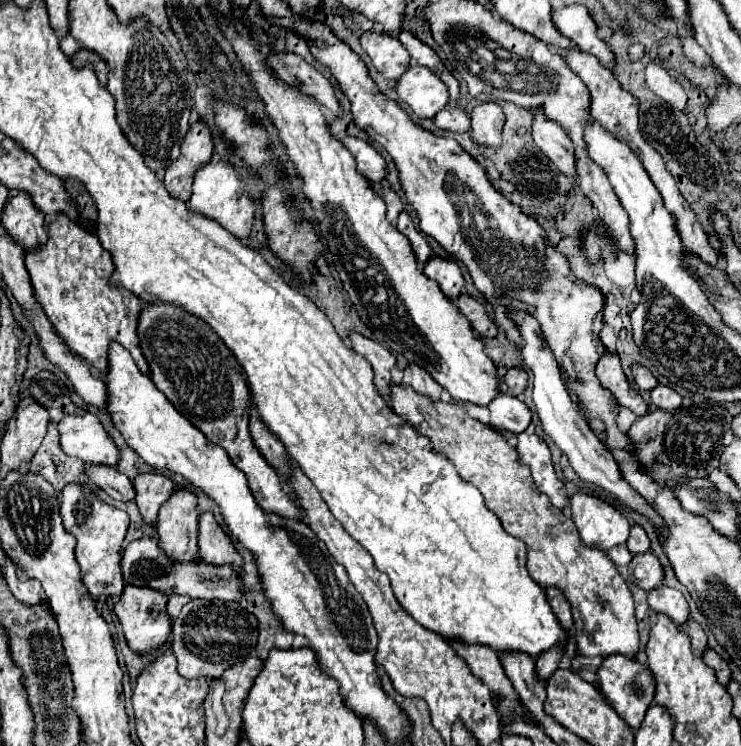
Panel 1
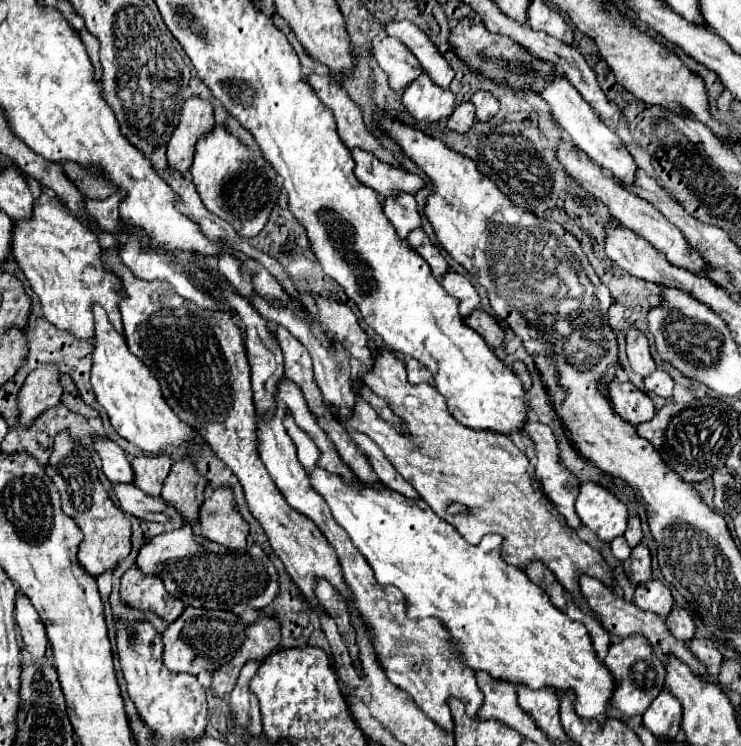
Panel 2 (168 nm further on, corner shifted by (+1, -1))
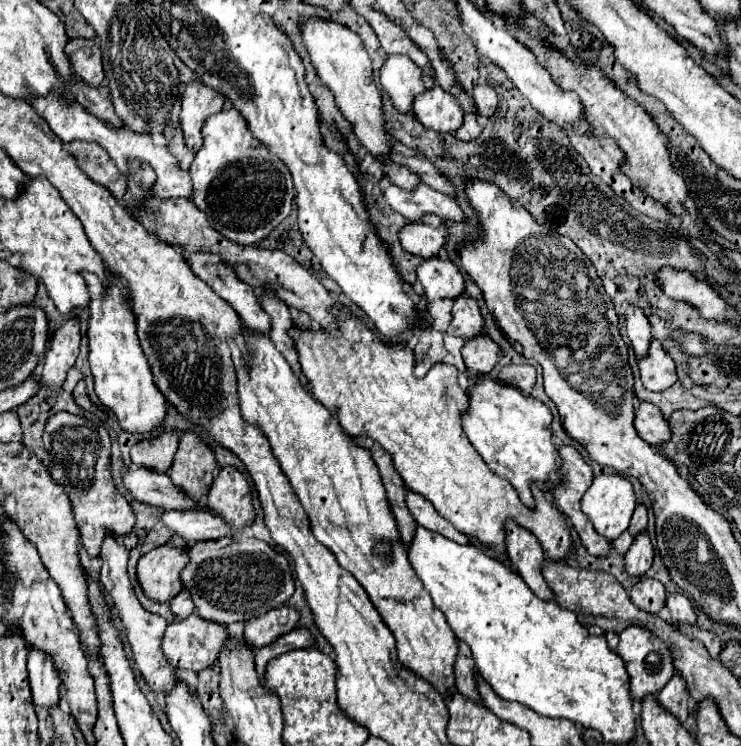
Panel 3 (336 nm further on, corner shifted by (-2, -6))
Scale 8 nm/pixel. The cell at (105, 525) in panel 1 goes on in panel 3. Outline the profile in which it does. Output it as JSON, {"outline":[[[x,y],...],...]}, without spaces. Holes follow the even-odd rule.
{"outline":[[[57,412],[57,414],[51,414],[45,424],[43,444],[51,456],[49,472],[53,480],[63,484],[71,500],[73,518],[81,534],[81,544],[89,552],[89,556],[95,558],[103,542],[103,532],[107,528],[115,528],[115,532],[119,532],[119,538],[121,538],[135,524],[135,514],[129,502],[117,492],[113,484],[109,432],[105,426],[97,426],[85,416]]]}

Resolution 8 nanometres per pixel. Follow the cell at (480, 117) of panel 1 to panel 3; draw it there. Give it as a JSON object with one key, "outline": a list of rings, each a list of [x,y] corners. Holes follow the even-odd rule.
{"outline":[[[475,86],[471,90],[473,94],[473,100],[475,100],[475,106],[477,106],[477,114],[483,116],[483,118],[489,118],[495,114],[497,110],[497,94],[491,86]]]}

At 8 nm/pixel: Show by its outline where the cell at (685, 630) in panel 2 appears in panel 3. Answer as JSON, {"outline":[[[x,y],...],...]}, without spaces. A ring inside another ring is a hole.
{"outline":[[[671,592],[667,596],[667,604],[665,604],[671,612],[673,622],[687,622],[693,624],[695,622],[695,612],[693,612],[693,604],[689,602],[687,596],[683,596],[681,592]]]}

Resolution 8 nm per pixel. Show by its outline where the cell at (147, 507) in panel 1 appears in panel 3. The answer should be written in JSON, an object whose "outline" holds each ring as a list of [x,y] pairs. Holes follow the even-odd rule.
{"outline":[[[165,430],[157,436],[149,436],[133,444],[131,460],[141,468],[149,468],[155,472],[167,472],[173,464],[177,444],[179,444],[179,432]]]}

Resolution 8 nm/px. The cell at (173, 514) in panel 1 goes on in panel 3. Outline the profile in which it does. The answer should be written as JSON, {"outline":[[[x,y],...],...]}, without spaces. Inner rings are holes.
{"outline":[[[183,432],[169,472],[173,484],[179,484],[195,500],[201,500],[209,492],[215,474],[217,460],[209,442],[197,432]]]}

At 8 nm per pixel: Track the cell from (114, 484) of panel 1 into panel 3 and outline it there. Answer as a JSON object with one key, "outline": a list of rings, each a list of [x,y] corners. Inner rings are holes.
{"outline":[[[163,510],[163,522],[175,530],[187,544],[201,540],[219,540],[231,534],[229,526],[211,512],[171,512]]]}

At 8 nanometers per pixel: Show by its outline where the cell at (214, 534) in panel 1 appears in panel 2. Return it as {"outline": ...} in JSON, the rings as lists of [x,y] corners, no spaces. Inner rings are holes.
{"outline":[[[216,489],[200,507],[200,535],[228,549],[242,549],[248,537],[248,523],[240,517],[232,491]]]}

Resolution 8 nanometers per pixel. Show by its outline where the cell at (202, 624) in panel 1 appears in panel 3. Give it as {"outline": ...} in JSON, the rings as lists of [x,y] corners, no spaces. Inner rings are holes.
{"outline":[[[191,614],[189,618],[171,622],[167,626],[167,632],[163,636],[163,652],[165,652],[167,660],[171,660],[173,668],[201,672],[217,662],[217,654],[221,652],[225,640],[227,640],[227,630],[221,624],[215,624],[215,622],[203,620],[197,614]]]}

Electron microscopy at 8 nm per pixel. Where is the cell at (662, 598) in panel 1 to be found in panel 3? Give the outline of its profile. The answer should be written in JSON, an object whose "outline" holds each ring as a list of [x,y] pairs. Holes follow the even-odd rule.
{"outline":[[[641,578],[631,590],[629,590],[629,598],[631,602],[635,602],[637,608],[657,614],[667,600],[667,592],[665,586],[659,580],[653,578]]]}

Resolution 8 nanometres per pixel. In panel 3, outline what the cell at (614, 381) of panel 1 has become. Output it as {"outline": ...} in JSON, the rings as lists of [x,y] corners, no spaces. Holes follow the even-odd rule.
{"outline":[[[637,402],[637,410],[635,410],[635,428],[639,432],[639,436],[659,448],[661,444],[665,444],[671,438],[671,428],[669,422],[663,418],[661,410],[649,402]]]}

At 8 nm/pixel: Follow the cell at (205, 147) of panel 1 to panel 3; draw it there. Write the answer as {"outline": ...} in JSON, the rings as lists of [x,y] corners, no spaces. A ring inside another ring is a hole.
{"outline":[[[191,80],[185,86],[183,94],[183,110],[181,110],[181,128],[185,136],[185,144],[193,150],[199,150],[203,144],[201,128],[207,116],[219,112],[223,108],[223,94],[215,92],[213,88],[205,86],[199,80]]]}

